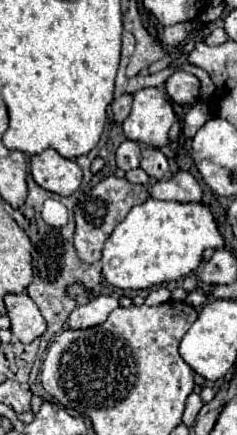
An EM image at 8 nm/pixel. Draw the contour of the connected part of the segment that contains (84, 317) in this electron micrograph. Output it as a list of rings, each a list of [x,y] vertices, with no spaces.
[[[101,295],[97,299],[91,299],[89,303],[83,303],[75,307],[69,315],[69,327],[71,329],[87,329],[95,327],[107,321],[109,313],[119,307],[119,301],[109,295]]]

